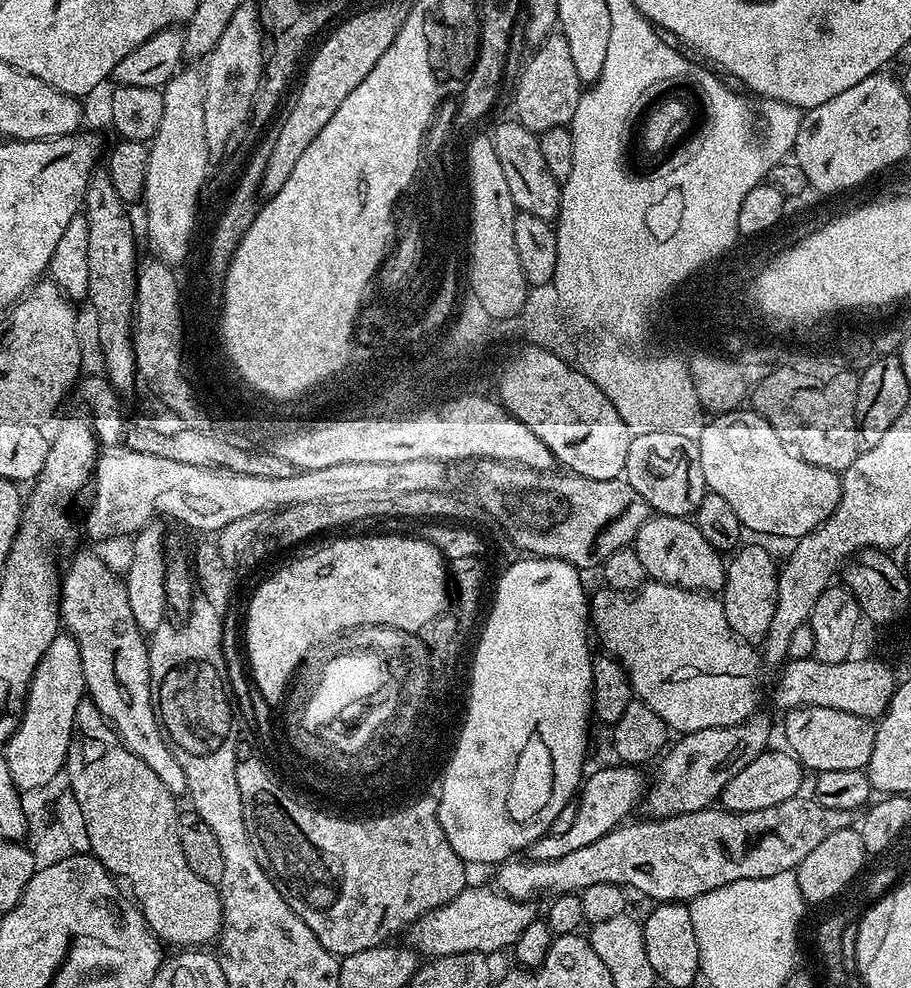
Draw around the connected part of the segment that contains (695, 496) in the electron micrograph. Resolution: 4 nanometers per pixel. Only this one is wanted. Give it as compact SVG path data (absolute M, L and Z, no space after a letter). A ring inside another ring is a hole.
M670 430L635 433L630 450L626 450L622 478L634 488L638 498L648 503L653 513L661 516L691 517L706 491L697 441L682 438L682 434L670 434Z

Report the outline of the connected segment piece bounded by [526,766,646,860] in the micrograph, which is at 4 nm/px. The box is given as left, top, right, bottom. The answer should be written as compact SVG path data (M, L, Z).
M615 766L616 768L600 768L592 777L583 781L575 801L576 813L574 823L563 834L549 834L536 840L526 849L532 860L557 860L566 858L566 854L574 854L574 850L582 850L582 846L590 846L590 842L598 842L615 828L621 827L629 819L628 816L644 799L646 776L636 766Z

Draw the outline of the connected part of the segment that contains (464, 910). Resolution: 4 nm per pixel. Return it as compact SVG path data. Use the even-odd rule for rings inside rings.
M463 888L458 898L415 920L410 925L411 947L417 953L425 952L425 957L428 958L463 952L493 954L492 952L500 952L503 948L511 949L518 934L522 934L522 930L530 926L534 918L533 905L523 900L512 900L509 896L488 888Z

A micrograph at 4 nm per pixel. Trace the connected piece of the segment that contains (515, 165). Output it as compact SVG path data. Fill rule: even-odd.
M509 118L490 132L494 150L498 150L498 162L502 162L502 175L510 186L510 198L514 198L517 209L526 214L534 214L534 218L555 221L560 215L561 181L550 174L546 161L542 159L540 137L522 126L519 120Z

